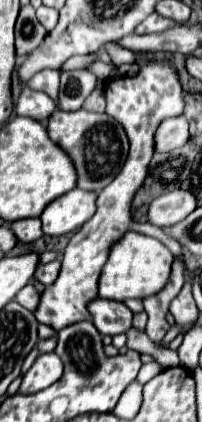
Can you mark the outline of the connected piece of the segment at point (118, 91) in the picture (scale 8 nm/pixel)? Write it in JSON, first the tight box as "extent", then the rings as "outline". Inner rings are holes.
{"extent":[33,62,183,332],"outline":[[[149,62],[133,78],[125,76],[119,80],[111,80],[105,88],[105,98],[107,98],[107,114],[121,122],[121,126],[125,128],[127,138],[131,142],[131,150],[129,150],[129,156],[127,156],[127,162],[125,162],[121,174],[107,188],[103,188],[99,192],[95,214],[69,240],[69,244],[63,252],[63,266],[61,266],[57,280],[51,286],[45,286],[45,290],[41,292],[41,302],[33,314],[35,314],[37,322],[51,326],[55,332],[59,332],[61,328],[75,324],[79,320],[91,318],[87,314],[87,304],[97,298],[97,278],[101,274],[103,264],[107,262],[109,248],[127,230],[135,230],[135,232],[157,238],[169,247],[175,257],[181,256],[183,253],[182,246],[160,228],[151,226],[151,224],[133,222],[131,210],[129,210],[135,192],[141,188],[141,184],[147,176],[147,166],[149,166],[149,160],[153,156],[153,146],[155,146],[153,136],[155,136],[159,122],[163,118],[179,116],[183,112],[183,88],[177,78],[177,72],[167,62]]]}

